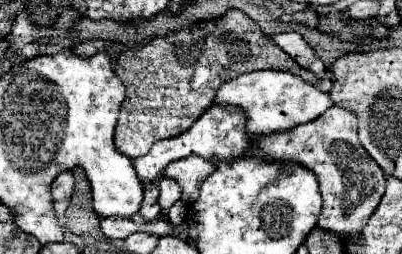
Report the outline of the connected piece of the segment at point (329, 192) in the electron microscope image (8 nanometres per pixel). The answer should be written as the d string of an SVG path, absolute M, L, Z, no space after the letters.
M211 104L195 124L179 136L159 140L153 148L133 160L137 176L141 182L153 182L163 170L163 154L171 154L175 158L187 158L197 154L211 164L219 162L233 162L245 156L259 156L267 162L297 162L309 168L321 186L323 194L323 210L319 214L317 226L339 234L341 238L357 236L359 230L365 226L367 218L373 214L375 206L379 204L385 192L385 174L377 162L367 154L363 144L357 138L357 118L353 112L331 106L319 118L299 124L285 132L271 132L265 136L253 138L247 132L247 116L241 106L225 106L225 104Z

